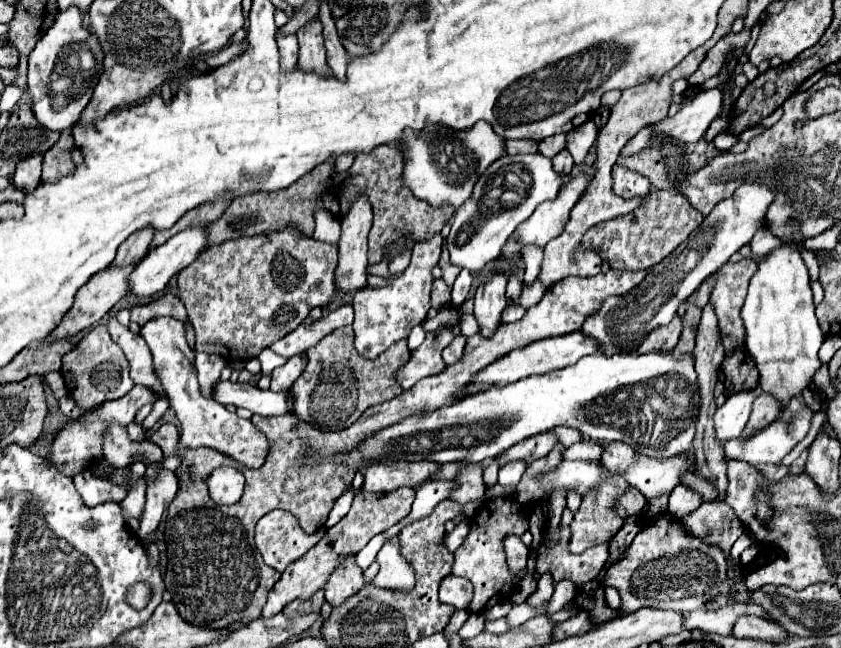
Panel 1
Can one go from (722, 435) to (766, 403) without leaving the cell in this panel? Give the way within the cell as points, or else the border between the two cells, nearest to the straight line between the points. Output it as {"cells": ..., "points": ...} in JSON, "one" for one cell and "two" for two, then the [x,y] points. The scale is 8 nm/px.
{"cells":"two","points":[[742,436],[743,429],[745,429],[748,420],[750,419],[753,405],[755,404],[757,397],[759,397],[759,395],[764,392]]}

